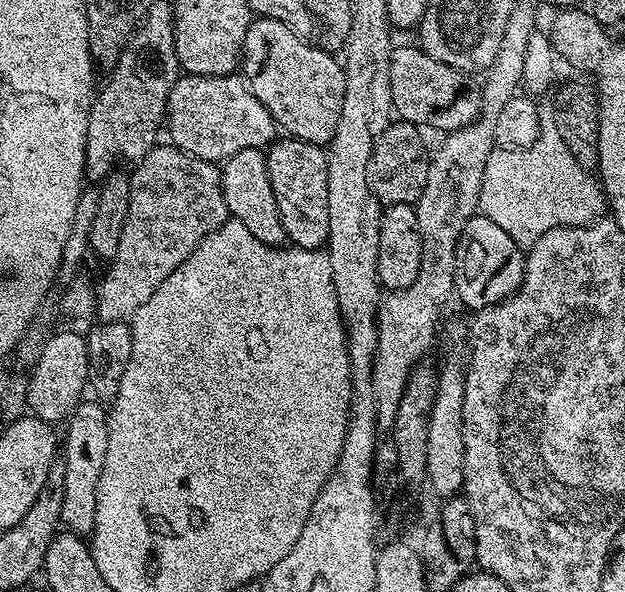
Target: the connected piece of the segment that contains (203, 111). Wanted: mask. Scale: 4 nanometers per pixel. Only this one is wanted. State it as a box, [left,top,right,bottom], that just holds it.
[165,73,277,164]

